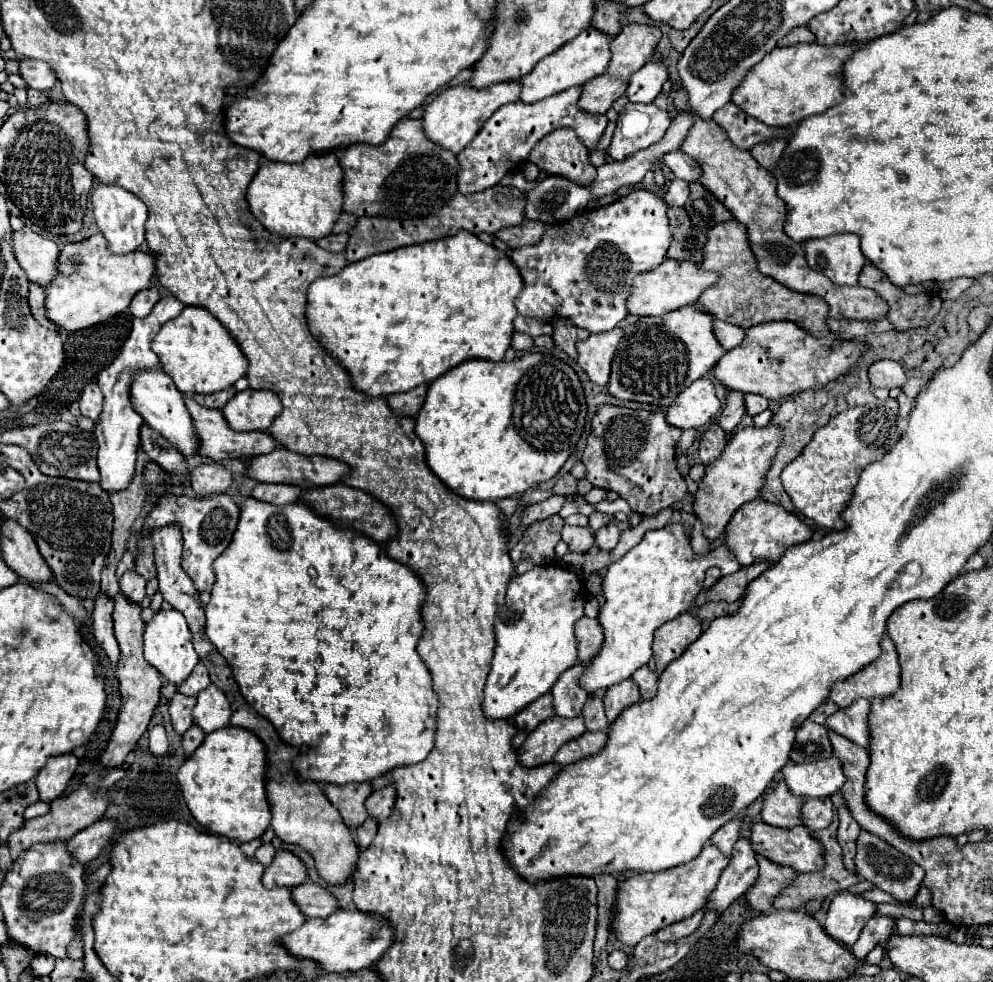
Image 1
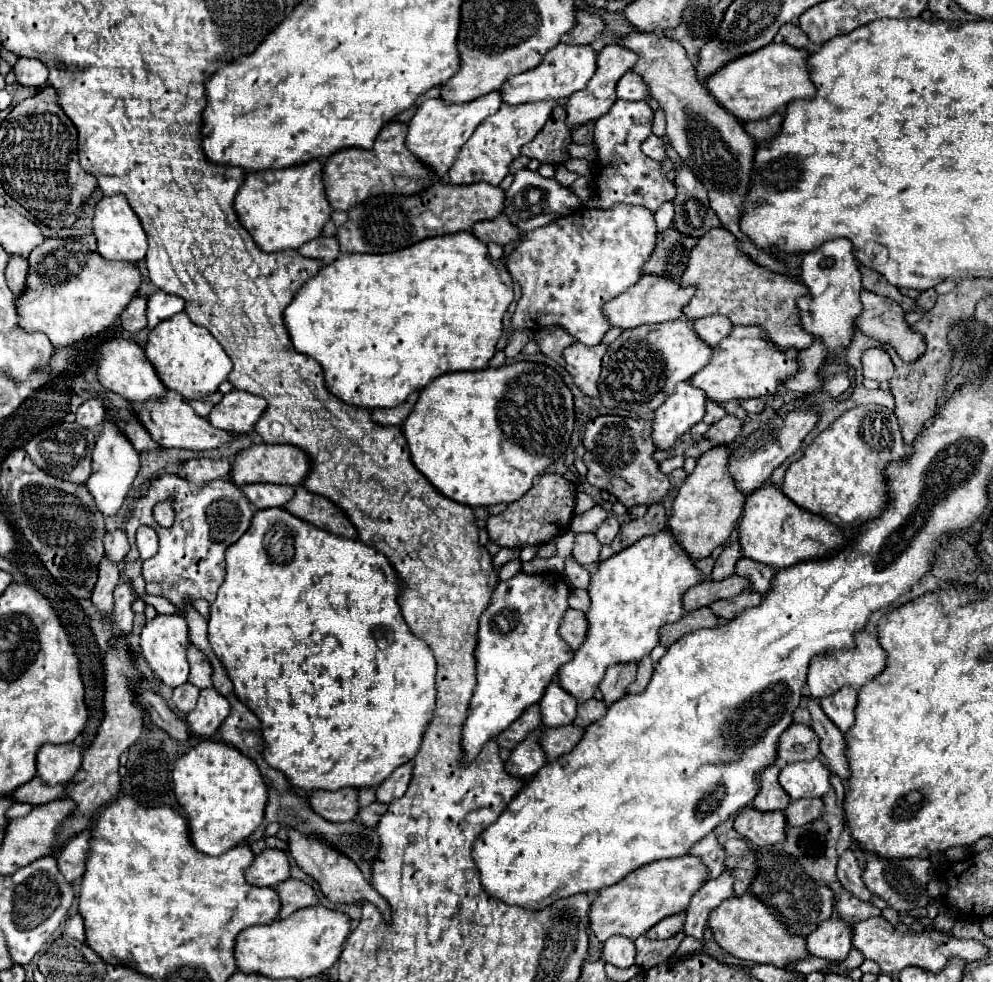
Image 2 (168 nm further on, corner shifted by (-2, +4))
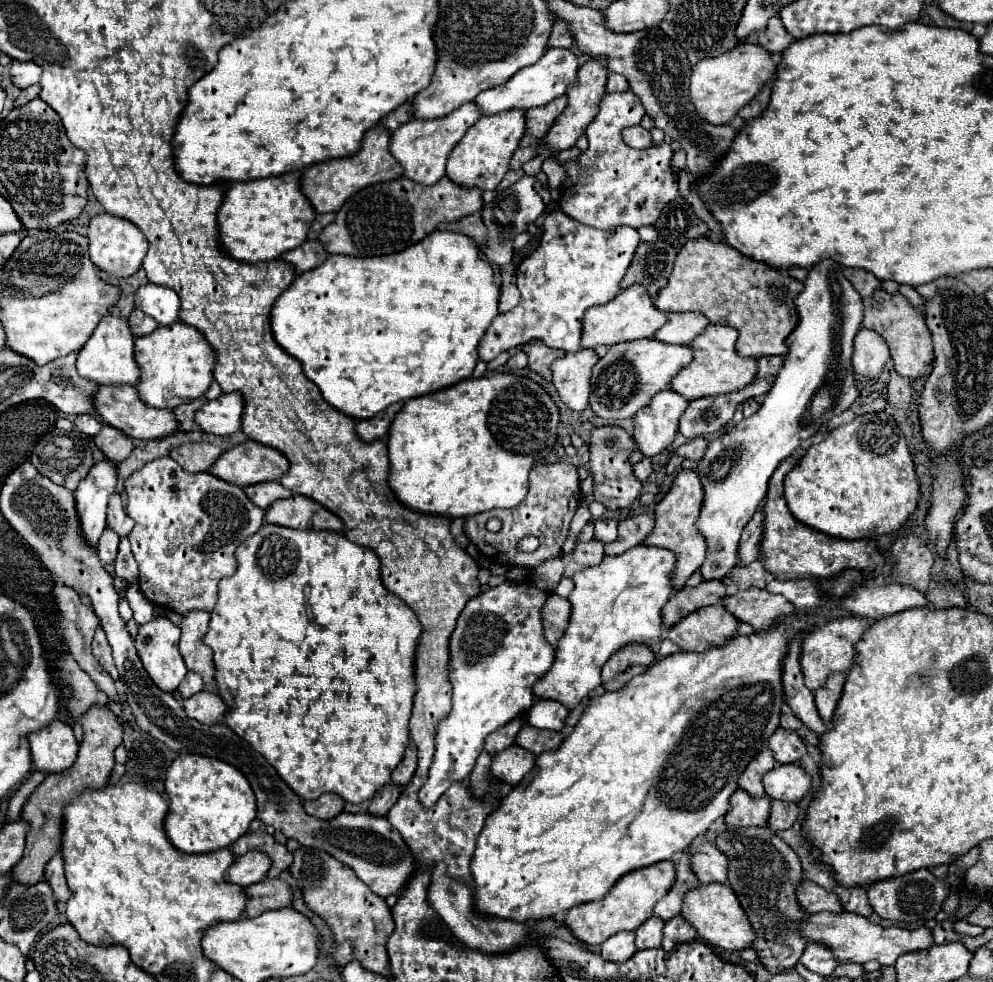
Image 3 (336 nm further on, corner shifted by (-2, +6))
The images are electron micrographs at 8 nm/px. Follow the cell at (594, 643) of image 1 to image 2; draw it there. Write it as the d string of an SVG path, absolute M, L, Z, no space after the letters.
M567 610L561 626L559 626L559 636L563 642L573 650L583 642L583 634L587 634L587 618L581 610Z

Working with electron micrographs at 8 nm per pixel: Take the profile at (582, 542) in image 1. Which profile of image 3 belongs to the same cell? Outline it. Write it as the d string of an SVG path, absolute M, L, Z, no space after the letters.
M591 540L591 542L585 542L585 544L579 542L573 550L573 558L581 566L595 566L603 558L603 544L599 540Z

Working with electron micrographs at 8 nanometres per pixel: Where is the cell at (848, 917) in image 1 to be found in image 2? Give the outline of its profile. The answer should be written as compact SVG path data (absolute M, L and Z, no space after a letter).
M839 918L825 920L807 936L807 952L829 962L843 962L851 950L851 932L847 932L847 928L851 928L851 924Z

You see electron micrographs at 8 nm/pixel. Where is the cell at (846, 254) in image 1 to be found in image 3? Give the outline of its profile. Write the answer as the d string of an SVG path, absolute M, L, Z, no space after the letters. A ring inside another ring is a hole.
M825 258L823 262L815 264L805 280L803 292L795 298L795 308L799 316L797 328L791 332L791 338L787 338L789 352L783 368L775 376L773 388L767 392L763 406L751 416L743 418L735 428L725 432L721 438L713 440L699 462L697 470L701 474L703 490L705 490L705 500L703 500L703 510L697 520L699 532L707 538L707 558L701 566L701 574L705 580L715 580L715 578L725 578L731 568L737 564L737 546L739 546L739 536L747 522L753 518L755 510L763 502L767 494L767 482L773 476L775 468L779 462L801 450L811 436L819 432L823 426L825 418L831 418L833 414L843 412L853 404L857 398L859 390L855 386L855 374L851 366L851 354L853 354L853 338L861 328L863 322L863 302L859 298L859 292L851 286L851 282L841 274L839 262L833 262L833 258ZM827 398L833 404L827 408L815 408L821 400Z

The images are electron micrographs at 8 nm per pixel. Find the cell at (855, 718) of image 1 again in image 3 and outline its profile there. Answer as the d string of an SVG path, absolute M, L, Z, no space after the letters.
M839 672L839 674L831 674L827 684L823 688L819 688L815 692L815 706L823 718L825 724L829 724L835 716L835 710L837 710L837 704L839 704L839 698L843 694L843 684L845 684L845 674Z

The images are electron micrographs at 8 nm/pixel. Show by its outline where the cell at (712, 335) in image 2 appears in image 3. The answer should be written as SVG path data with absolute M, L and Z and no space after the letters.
M671 312L667 324L661 330L657 330L655 338L669 344L689 344L693 342L693 338L703 334L703 330L709 324L711 322L707 322L707 318L703 318L703 314L699 312L681 312L681 314Z

